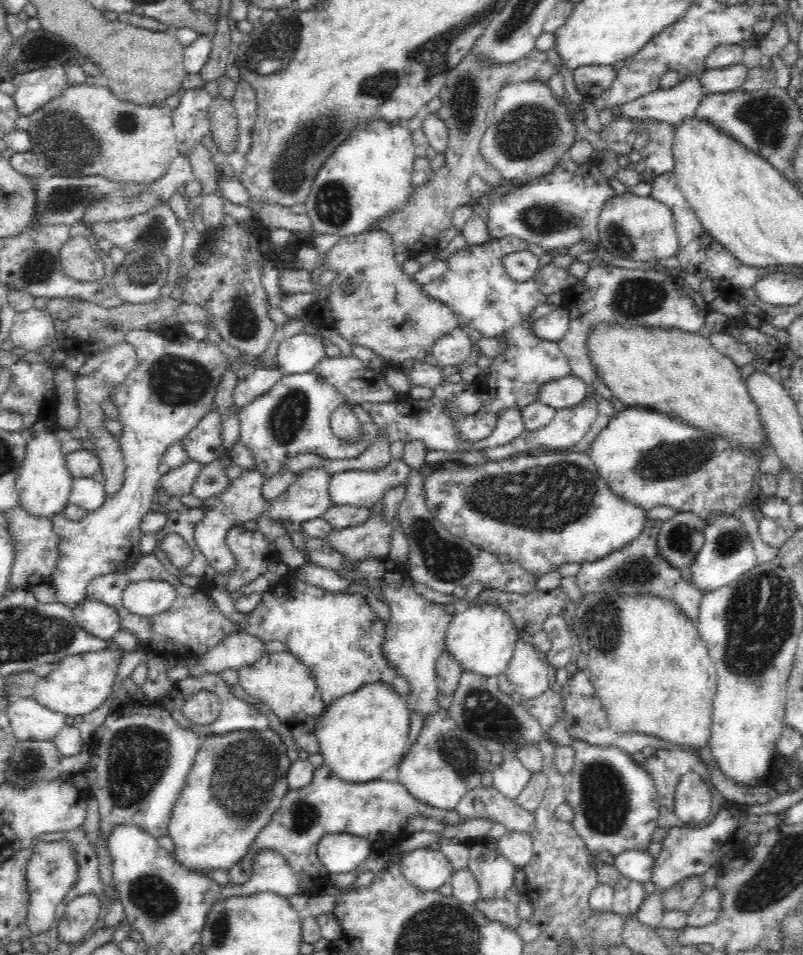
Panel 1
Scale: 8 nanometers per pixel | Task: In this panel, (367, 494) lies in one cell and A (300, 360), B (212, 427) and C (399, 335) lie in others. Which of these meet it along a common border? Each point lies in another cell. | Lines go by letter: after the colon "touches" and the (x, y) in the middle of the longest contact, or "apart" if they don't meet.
A: apart
B: apart
C: apart

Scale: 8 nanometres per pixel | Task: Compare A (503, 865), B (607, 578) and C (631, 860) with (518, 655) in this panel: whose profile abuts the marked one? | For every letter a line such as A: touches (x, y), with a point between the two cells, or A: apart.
A: apart
B: apart
C: apart

